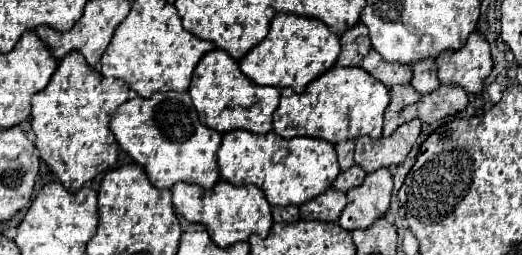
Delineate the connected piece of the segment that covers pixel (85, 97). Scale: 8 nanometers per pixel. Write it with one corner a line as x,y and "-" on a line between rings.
70,52
60,60
50,84
32,96
32,132
36,134
36,148
48,170
66,186
66,190
80,190
96,174
108,170
118,160
118,142
110,130
110,118
116,108
130,98
130,88
124,80
106,82
92,70
84,56

